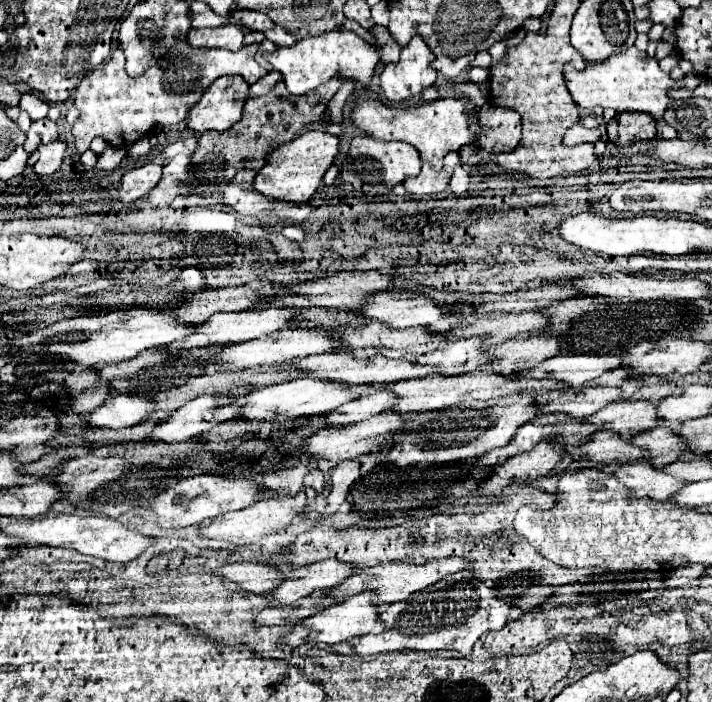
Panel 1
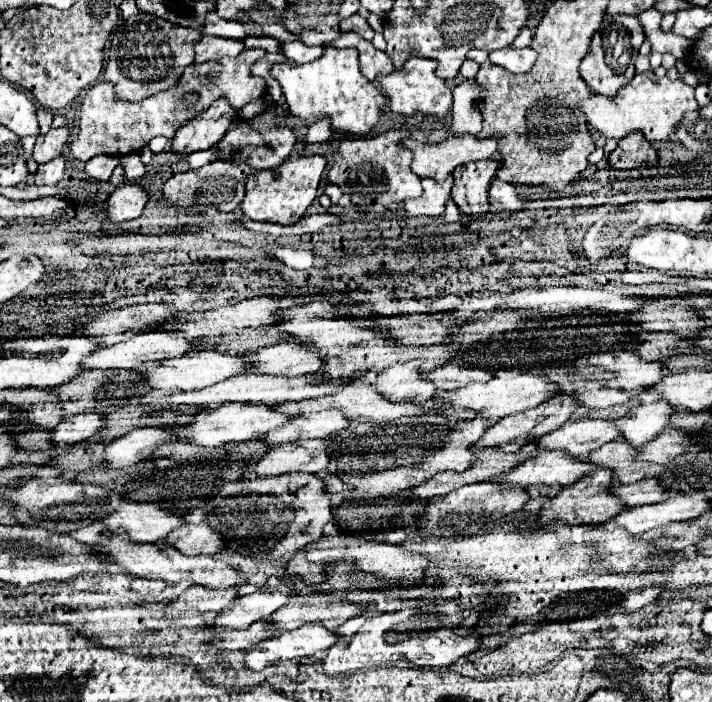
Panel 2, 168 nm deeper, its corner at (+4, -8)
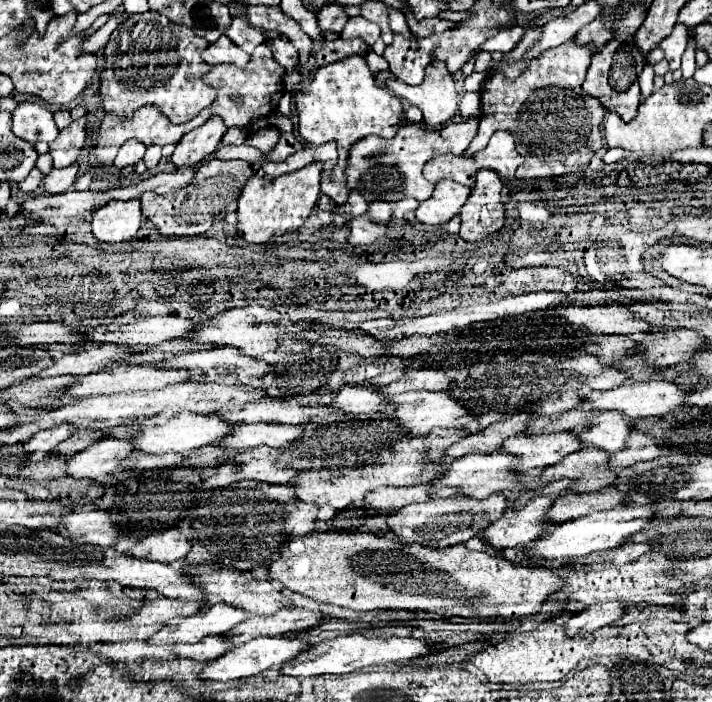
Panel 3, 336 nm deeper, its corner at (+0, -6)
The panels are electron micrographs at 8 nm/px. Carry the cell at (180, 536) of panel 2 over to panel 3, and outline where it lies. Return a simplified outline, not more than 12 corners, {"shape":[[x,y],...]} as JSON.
{"shape":[[178,528],[146,536],[128,554],[174,562],[186,558],[192,542]]}

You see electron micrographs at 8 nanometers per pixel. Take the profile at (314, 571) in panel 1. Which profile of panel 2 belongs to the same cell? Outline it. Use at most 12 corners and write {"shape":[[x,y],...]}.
{"shape":[[270,578],[238,596],[214,618],[214,628],[248,628],[290,600],[292,584]]}

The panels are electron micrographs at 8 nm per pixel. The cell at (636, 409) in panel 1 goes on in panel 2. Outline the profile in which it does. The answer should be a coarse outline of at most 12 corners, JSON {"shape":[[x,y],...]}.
{"shape":[[576,420],[534,444],[586,458],[618,440],[612,420]]}

